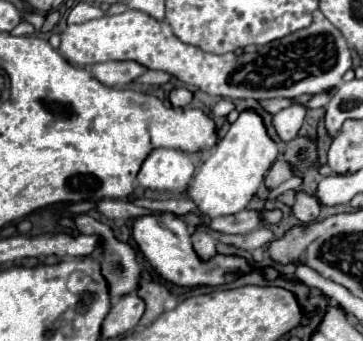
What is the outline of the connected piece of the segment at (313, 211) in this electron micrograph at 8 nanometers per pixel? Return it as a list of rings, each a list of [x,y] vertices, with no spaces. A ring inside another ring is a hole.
[[[305,191],[295,193],[295,203],[293,203],[293,213],[301,223],[311,223],[319,215],[319,201],[315,195],[309,195]]]

